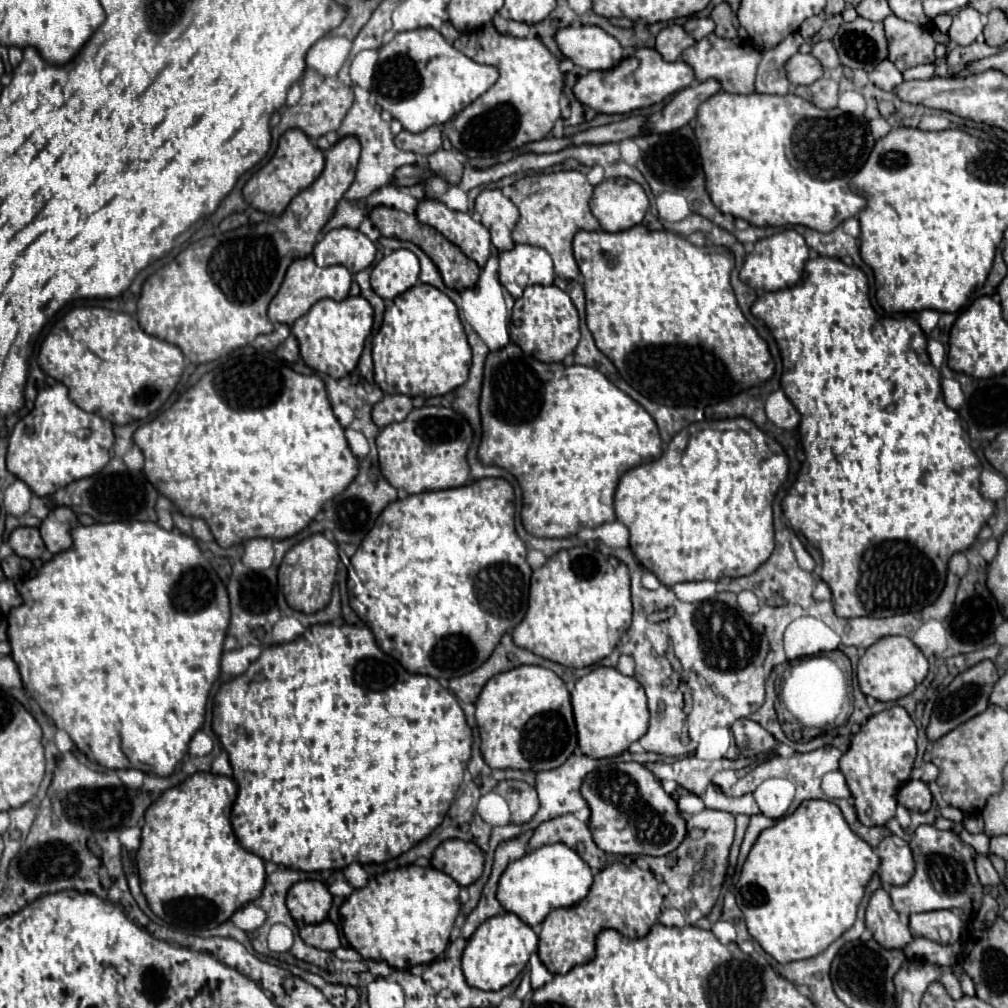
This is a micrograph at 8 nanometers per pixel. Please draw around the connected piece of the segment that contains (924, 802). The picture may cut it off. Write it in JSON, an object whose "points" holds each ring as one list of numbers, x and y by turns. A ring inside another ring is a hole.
{"points":[[908,780,898,790,898,804,908,808,910,812,928,812,932,804,932,794,928,784,922,780]]}

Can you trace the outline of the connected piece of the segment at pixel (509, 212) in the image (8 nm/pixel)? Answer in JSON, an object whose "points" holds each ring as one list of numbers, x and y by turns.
{"points":[[482,190,480,196,476,198,476,212,480,214,480,222,488,228,490,236,492,236,492,244,502,252,502,250,510,250,514,248,514,240,512,240,512,230,514,224,518,222,518,208,512,204,510,198,506,198,500,190]]}

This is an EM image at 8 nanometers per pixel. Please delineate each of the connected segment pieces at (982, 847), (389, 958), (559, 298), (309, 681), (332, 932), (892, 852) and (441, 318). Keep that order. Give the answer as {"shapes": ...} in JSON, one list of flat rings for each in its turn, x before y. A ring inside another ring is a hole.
{"shapes":[[[962,830,962,832,960,832,960,838,962,838,966,844,970,844,978,854,984,854,984,856,988,854,988,842,990,842,990,840,988,840,986,834,982,834,982,832,980,832,980,834,970,834,970,832]],[[402,866,354,890,340,908,342,930,366,960,386,960,394,968,432,962,440,956,460,912,460,886,434,866]],[[526,286,524,294,516,300,512,308,510,322,510,340,522,348,522,352,534,356,540,362,552,364,562,362,568,354,572,354,580,340,578,312,572,304,570,296,562,292,558,286]],[[314,624,304,630,304,634,288,644,276,644,262,650,260,658,250,664,250,668,238,678,224,684,216,694,212,730,220,738,224,750,230,756,234,770,234,780,238,784,238,798,232,806,232,828,242,848,274,864,286,868,296,868,304,872,316,870,342,870,352,862,370,864,392,860,414,844,424,840,446,816,470,760,472,750,472,730,466,724,464,712,456,696,442,688,440,682,432,676,408,674,398,660,384,654,370,628,360,628,352,624]],[[324,920,322,924,308,924,300,928,300,938,320,950,336,950,340,948,340,936,336,926,330,920]],[[888,836,876,848,882,864,880,864,880,880,888,890,892,886,904,886,914,874,914,858,906,840,898,836]],[[416,284,392,302,388,302,384,312,384,322,372,340,374,358,374,380,386,394,406,394,406,396,442,396,468,380,468,368,472,352,462,328,458,308,454,302,430,284]]]}

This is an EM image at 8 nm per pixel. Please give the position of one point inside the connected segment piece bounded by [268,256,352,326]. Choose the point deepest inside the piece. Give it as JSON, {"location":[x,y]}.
{"location":[305,283]}

